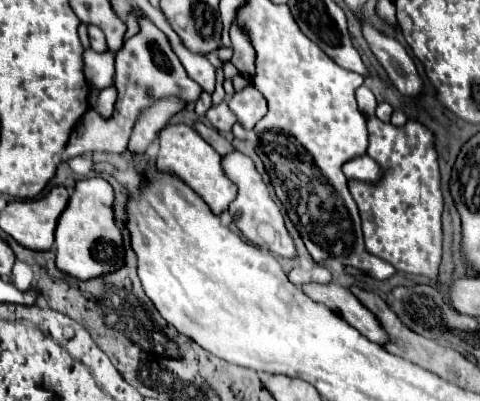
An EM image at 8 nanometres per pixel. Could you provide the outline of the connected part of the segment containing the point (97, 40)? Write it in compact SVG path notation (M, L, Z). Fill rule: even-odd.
M87 25L87 32L91 48L94 51L104 52L107 50L104 34L99 27L95 27L95 25Z

